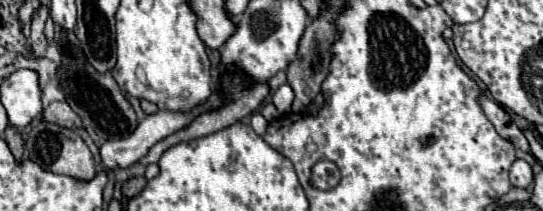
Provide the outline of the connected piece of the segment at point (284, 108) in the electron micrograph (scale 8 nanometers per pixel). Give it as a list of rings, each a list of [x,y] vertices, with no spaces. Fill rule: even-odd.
[[[282,84],[282,86],[280,86],[276,92],[274,92],[272,100],[274,100],[274,106],[276,106],[276,110],[280,112],[280,116],[290,114],[290,112],[292,112],[292,100],[294,100],[294,92],[292,92],[292,88],[290,88],[288,84]]]

